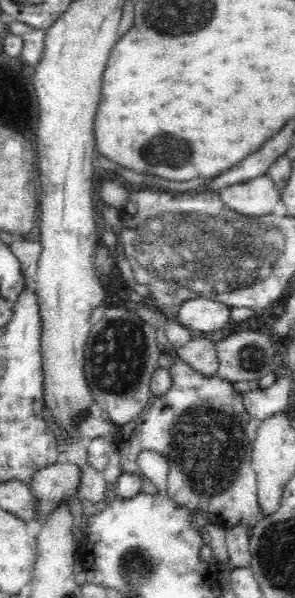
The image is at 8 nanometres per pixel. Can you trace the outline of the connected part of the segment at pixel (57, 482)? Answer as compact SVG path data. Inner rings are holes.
M68 461L56 463L38 470L28 482L38 501L38 511L50 513L62 502L72 502L78 492L82 469Z

